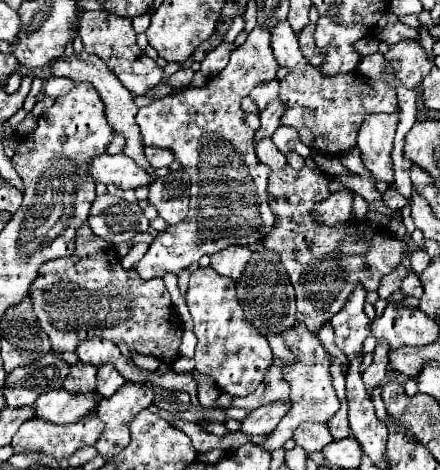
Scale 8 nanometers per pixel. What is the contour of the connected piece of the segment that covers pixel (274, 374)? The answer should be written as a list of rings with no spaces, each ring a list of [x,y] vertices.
[[[276,360],[272,364],[272,368],[268,370],[266,380],[262,382],[262,386],[256,392],[252,392],[252,394],[248,394],[244,398],[234,398],[232,406],[252,412],[252,410],[256,410],[256,408],[260,408],[264,404],[270,404],[270,402],[288,402],[286,398],[288,398],[290,388],[289,384],[282,380],[280,368],[282,368],[282,360]]]

